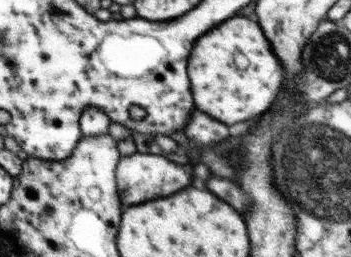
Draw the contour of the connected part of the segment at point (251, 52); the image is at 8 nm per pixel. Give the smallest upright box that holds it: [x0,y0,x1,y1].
[187,16,285,124]

